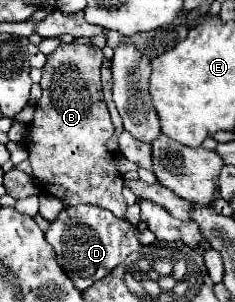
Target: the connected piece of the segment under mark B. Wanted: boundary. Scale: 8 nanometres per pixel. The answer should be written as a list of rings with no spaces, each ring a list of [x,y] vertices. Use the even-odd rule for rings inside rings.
[[[61,43],[41,69],[43,95],[35,107],[35,119],[27,133],[27,151],[33,177],[47,193],[63,201],[65,207],[89,203],[125,217],[127,203],[121,195],[123,177],[115,167],[105,143],[113,135],[113,123],[103,101],[101,65],[103,51],[85,43]]]

